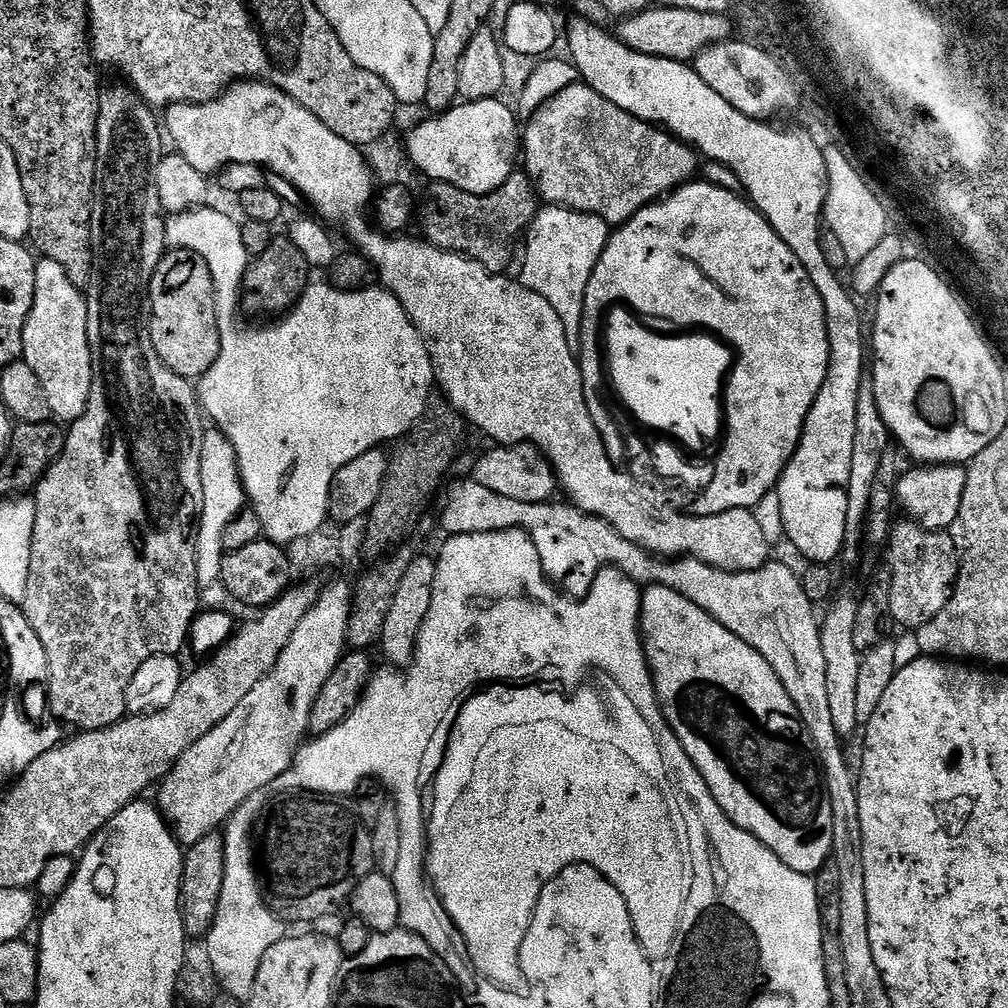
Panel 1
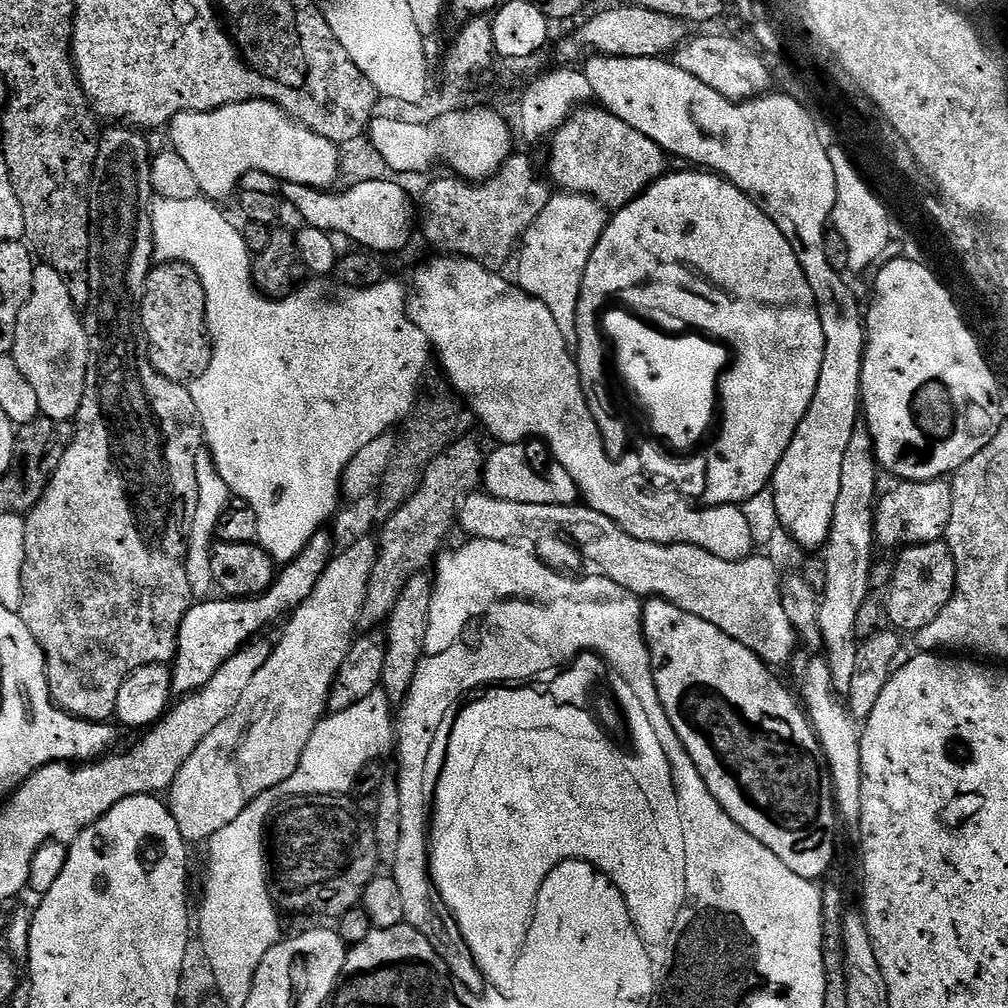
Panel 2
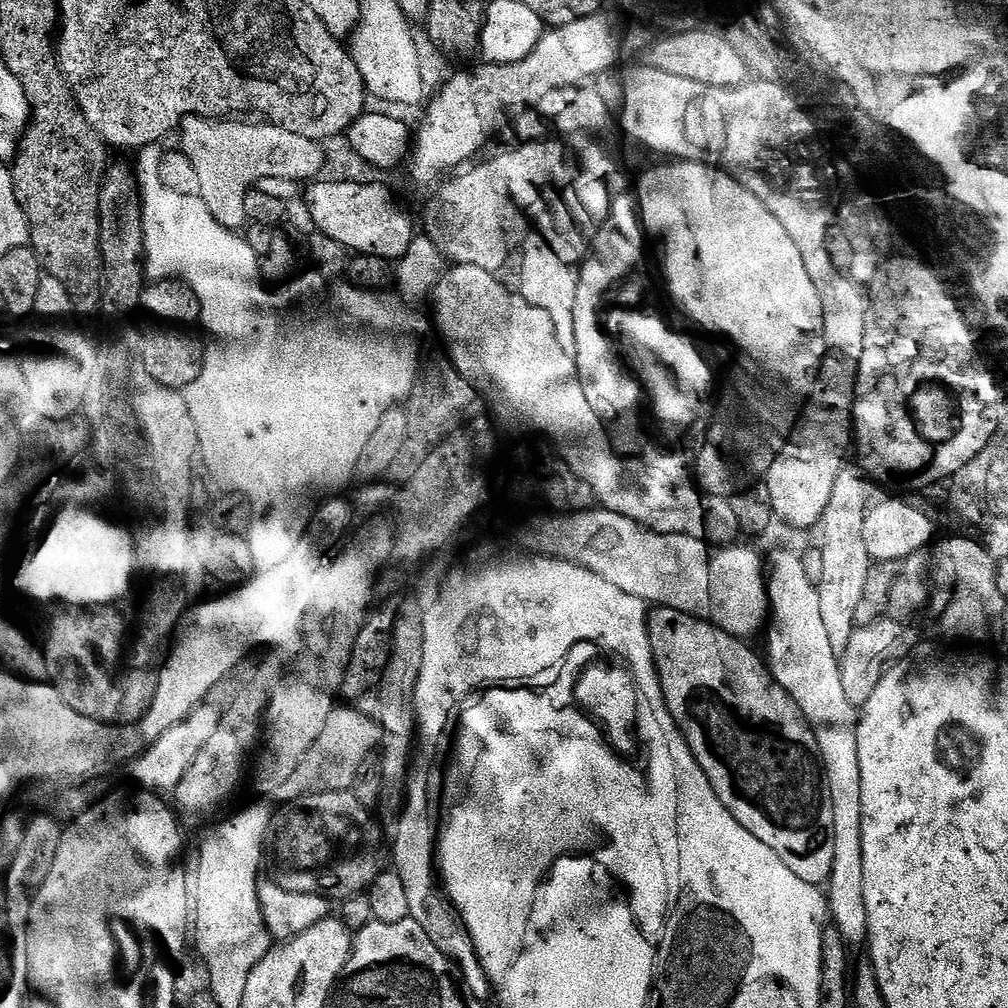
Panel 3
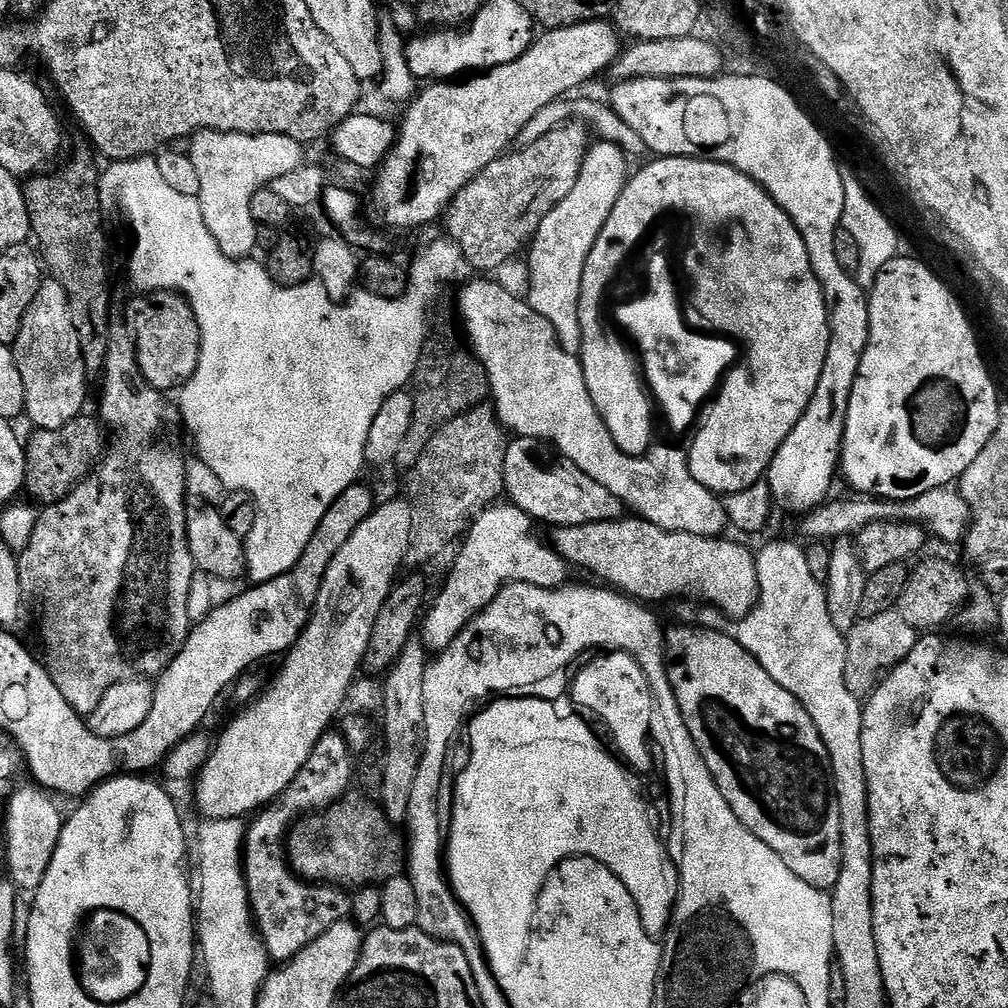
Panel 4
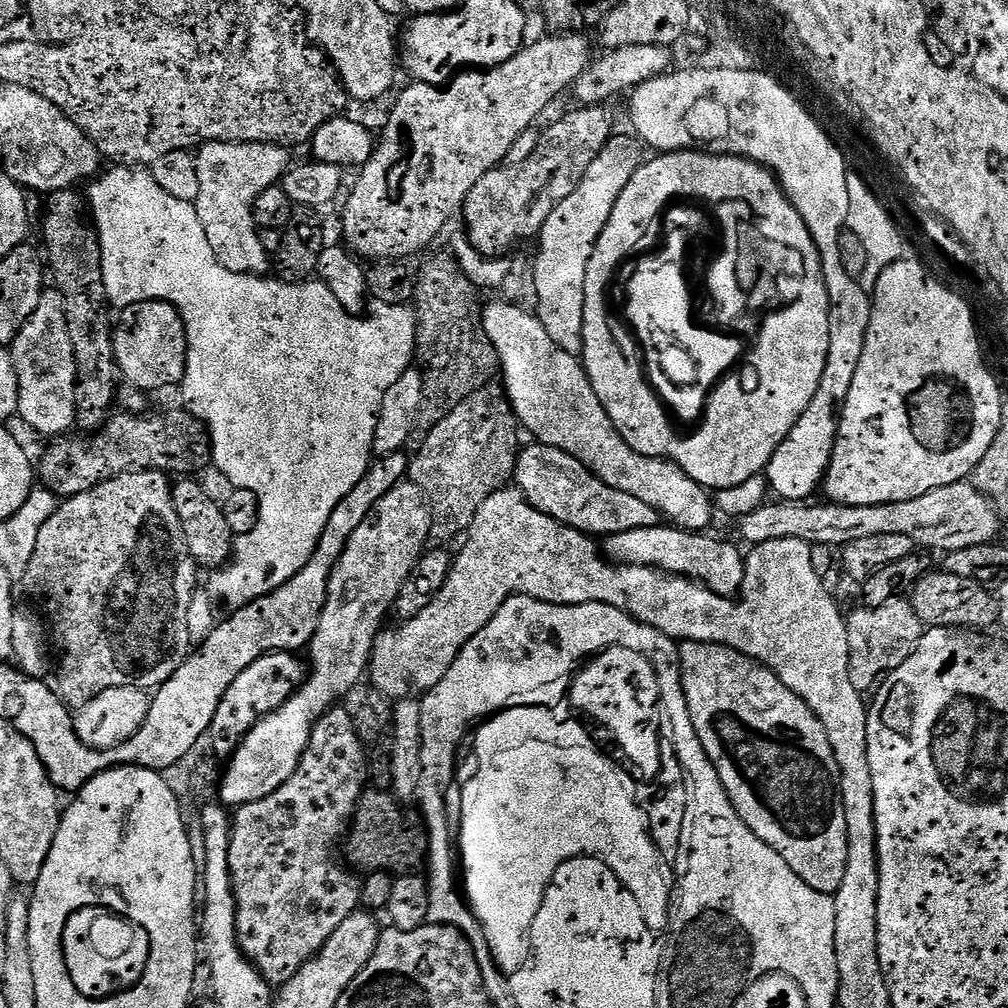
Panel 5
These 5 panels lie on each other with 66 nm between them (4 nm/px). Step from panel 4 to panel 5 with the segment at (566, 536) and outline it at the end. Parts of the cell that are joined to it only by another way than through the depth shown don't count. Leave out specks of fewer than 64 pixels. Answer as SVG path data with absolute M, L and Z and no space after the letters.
M675 526L626 530L620 534L603 537L602 552L611 563L637 564L647 568L659 568L671 576L684 576L695 580L714 594L735 597L744 584L745 557L728 540L719 540L704 532L685 532Z

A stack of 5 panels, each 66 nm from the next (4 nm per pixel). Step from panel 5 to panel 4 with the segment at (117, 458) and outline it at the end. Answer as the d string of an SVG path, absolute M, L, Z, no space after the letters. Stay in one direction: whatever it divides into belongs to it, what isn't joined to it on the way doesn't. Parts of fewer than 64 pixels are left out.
M81 414L76 416L67 426L64 428L59 428L58 430L46 430L45 428L41 428L39 430L33 431L33 436L26 440L26 474L24 475L24 486L23 491L25 493L29 492L30 495L33 496L36 500L41 500L41 505L47 506L50 504L56 503L58 500L64 500L72 493L73 488L76 487L77 484L80 483L81 480L84 479L85 476L88 475L89 472L93 471L99 465L102 457L106 452L106 429L101 423L99 419L95 415L88 416L89 414Z

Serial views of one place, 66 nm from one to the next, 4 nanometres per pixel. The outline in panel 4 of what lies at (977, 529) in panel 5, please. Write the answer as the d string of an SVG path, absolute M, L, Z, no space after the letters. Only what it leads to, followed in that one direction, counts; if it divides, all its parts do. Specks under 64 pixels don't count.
M935 488L908 501L882 500L879 498L852 498L856 500L831 499L803 515L802 530L810 540L837 540L857 535L876 521L918 523L946 542L960 541L967 535L971 525L971 512L967 502L954 488Z

